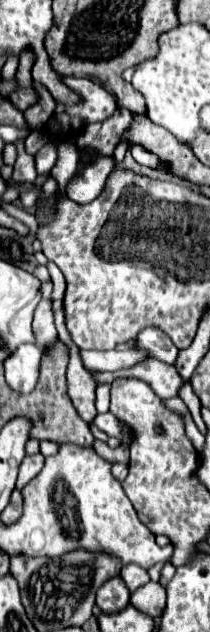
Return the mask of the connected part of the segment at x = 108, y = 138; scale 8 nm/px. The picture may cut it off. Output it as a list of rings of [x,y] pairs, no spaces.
[[[117,108],[117,112],[103,122],[89,124],[77,136],[77,146],[81,152],[93,152],[93,156],[107,156],[117,146],[117,136],[129,126],[131,112],[127,108]]]

